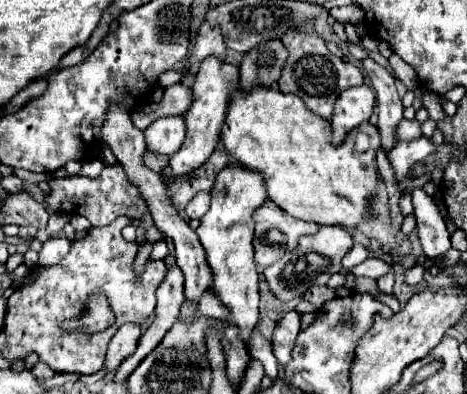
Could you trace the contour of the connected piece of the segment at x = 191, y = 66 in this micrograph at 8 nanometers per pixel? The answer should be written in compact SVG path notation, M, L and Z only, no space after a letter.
M204 22L198 30L198 36L196 36L196 46L190 54L190 62L188 62L188 70L192 74L198 72L198 66L200 62L206 58L206 56L218 56L218 58L226 58L226 44L224 44L224 36L222 36L222 30L218 26L210 26L208 22Z

